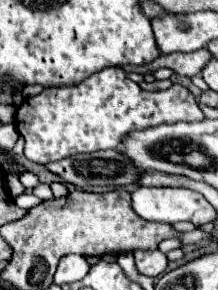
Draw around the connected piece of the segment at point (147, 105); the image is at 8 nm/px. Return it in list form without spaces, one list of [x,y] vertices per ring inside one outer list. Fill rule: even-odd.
[[[106,67],[80,85],[48,87],[40,95],[26,97],[16,111],[16,129],[26,139],[24,155],[34,163],[60,161],[78,153],[98,149],[116,149],[122,137],[136,129],[146,129],[162,123],[202,121],[196,97],[182,85],[172,85],[166,91],[144,91],[130,81],[120,67]]]

